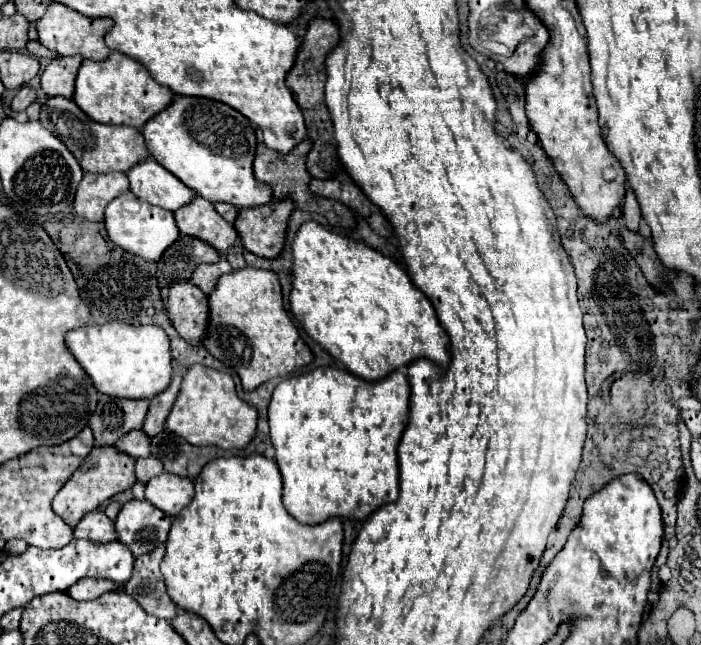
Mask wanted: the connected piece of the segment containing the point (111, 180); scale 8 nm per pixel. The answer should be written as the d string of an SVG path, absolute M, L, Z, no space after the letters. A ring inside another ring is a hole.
M108 172L108 174L84 174L76 198L74 210L78 216L90 222L102 222L104 210L110 200L118 194L126 192L130 186L128 176L124 172Z

